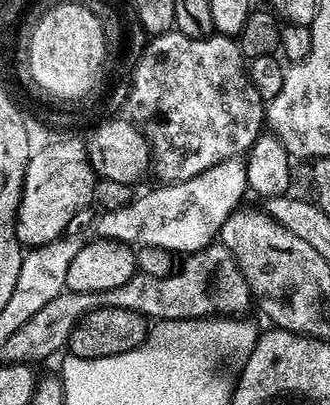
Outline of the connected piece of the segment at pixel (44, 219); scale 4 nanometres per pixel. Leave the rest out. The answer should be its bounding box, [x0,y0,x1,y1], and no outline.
[16,137,96,248]

